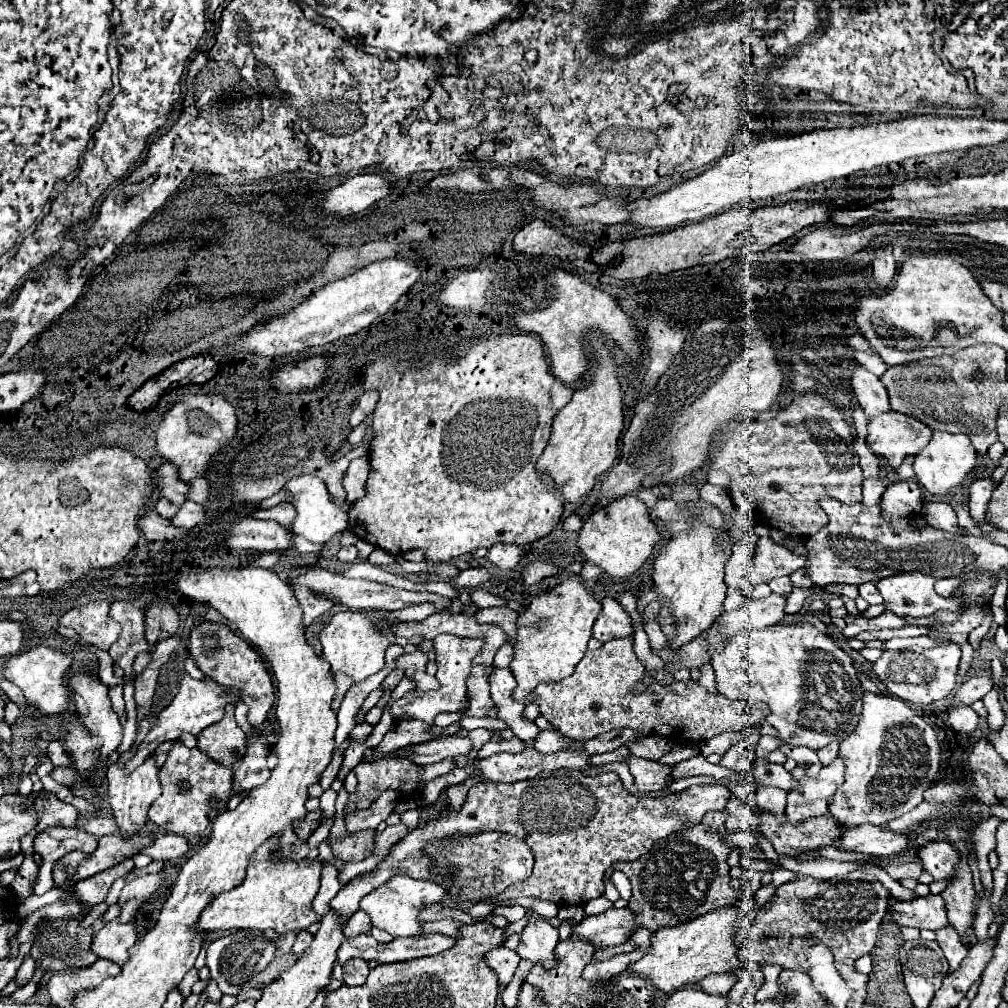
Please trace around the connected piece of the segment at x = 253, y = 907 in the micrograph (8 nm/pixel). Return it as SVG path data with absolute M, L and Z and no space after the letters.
M269 839L269 843L259 847L257 855L247 867L247 877L243 879L243 883L233 887L231 891L213 897L209 905L201 911L193 929L201 933L221 929L273 929L277 935L285 935L289 929L301 931L319 921L319 917L311 909L311 901L319 891L321 863L273 863L269 859L273 847L277 847L277 839Z

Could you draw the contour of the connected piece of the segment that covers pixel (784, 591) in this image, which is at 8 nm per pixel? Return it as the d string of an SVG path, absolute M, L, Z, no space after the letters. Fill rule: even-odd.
M785 575L785 577L777 577L777 579L769 581L769 587L771 587L773 593L781 593L781 595L789 595L791 589L793 589L789 575Z

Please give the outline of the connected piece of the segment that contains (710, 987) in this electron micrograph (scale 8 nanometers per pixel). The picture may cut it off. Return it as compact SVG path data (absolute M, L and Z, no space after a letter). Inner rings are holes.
M727 973L710 974L700 981L702 989L714 995L728 995L737 977Z

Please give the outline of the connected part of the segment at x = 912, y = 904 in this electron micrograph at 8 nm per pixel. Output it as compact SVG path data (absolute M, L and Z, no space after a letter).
M933 893L913 901L893 903L893 919L903 927L917 927L917 929L931 929L931 931L949 925L945 899Z

